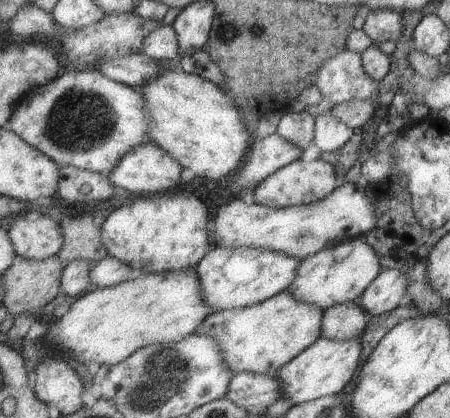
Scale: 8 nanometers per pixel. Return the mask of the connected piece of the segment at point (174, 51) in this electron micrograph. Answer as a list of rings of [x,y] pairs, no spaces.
[[[161,25],[143,40],[143,53],[157,61],[179,59],[181,48],[173,25]]]

